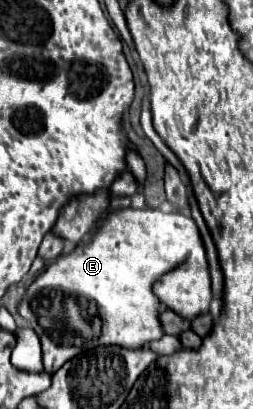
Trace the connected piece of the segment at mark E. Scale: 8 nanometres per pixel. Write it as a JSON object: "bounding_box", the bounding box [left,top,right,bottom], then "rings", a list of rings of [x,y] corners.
{"bounding_box":[16,209,212,371],"rings":[[[108,209],[92,237],[84,243],[78,243],[70,253],[60,255],[54,263],[46,265],[38,279],[28,285],[26,295],[20,299],[16,307],[20,317],[26,319],[40,337],[44,371],[58,371],[66,361],[90,347],[120,345],[128,349],[138,349],[154,339],[160,339],[164,335],[158,321],[160,303],[188,321],[207,313],[212,300],[212,290],[205,253],[198,227],[192,221],[192,217],[184,217],[182,213],[164,213],[160,209]]]}

